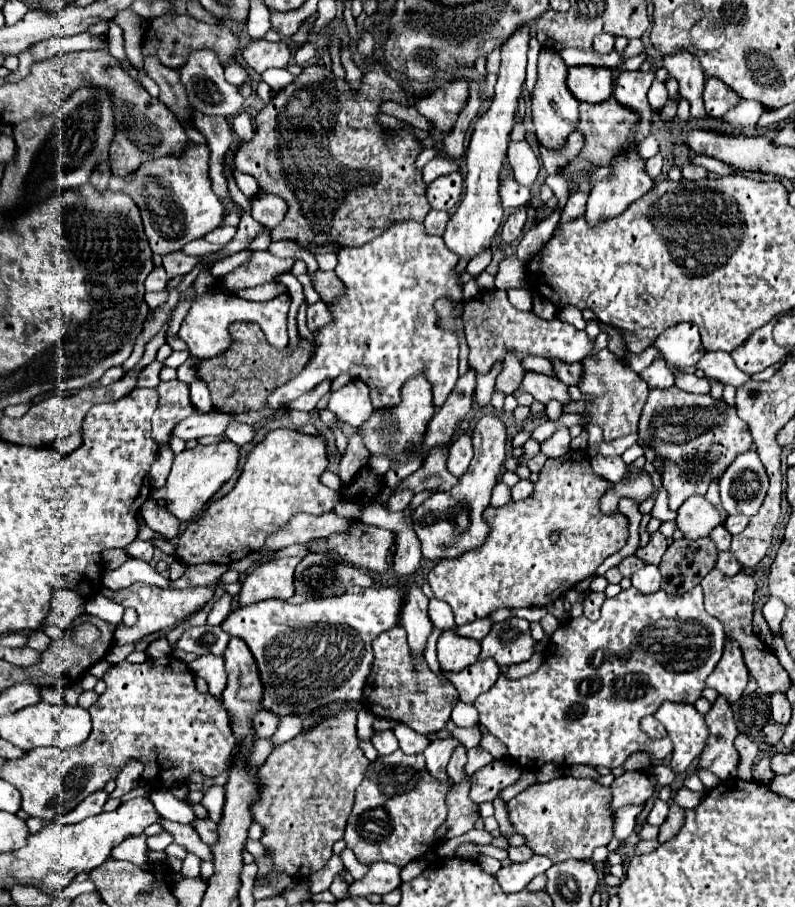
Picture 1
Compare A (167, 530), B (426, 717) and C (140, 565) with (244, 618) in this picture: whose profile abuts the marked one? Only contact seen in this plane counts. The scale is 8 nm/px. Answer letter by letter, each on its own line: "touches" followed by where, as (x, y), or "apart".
A: apart
B: touches (373, 658)
C: apart

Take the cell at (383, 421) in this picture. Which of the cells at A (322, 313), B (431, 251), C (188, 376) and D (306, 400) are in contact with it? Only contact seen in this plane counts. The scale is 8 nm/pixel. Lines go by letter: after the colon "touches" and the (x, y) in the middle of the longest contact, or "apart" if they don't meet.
A: apart
B: touches (405, 384)
C: apart
D: apart

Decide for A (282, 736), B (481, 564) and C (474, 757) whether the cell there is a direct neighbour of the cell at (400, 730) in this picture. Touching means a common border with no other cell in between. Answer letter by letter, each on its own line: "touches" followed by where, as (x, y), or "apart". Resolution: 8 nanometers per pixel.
A: apart
B: apart
C: apart

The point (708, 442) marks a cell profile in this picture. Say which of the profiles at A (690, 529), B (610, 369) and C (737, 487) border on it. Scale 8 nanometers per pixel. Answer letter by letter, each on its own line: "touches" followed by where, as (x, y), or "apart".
A: touches (688, 498)
B: touches (641, 410)
C: touches (732, 462)

